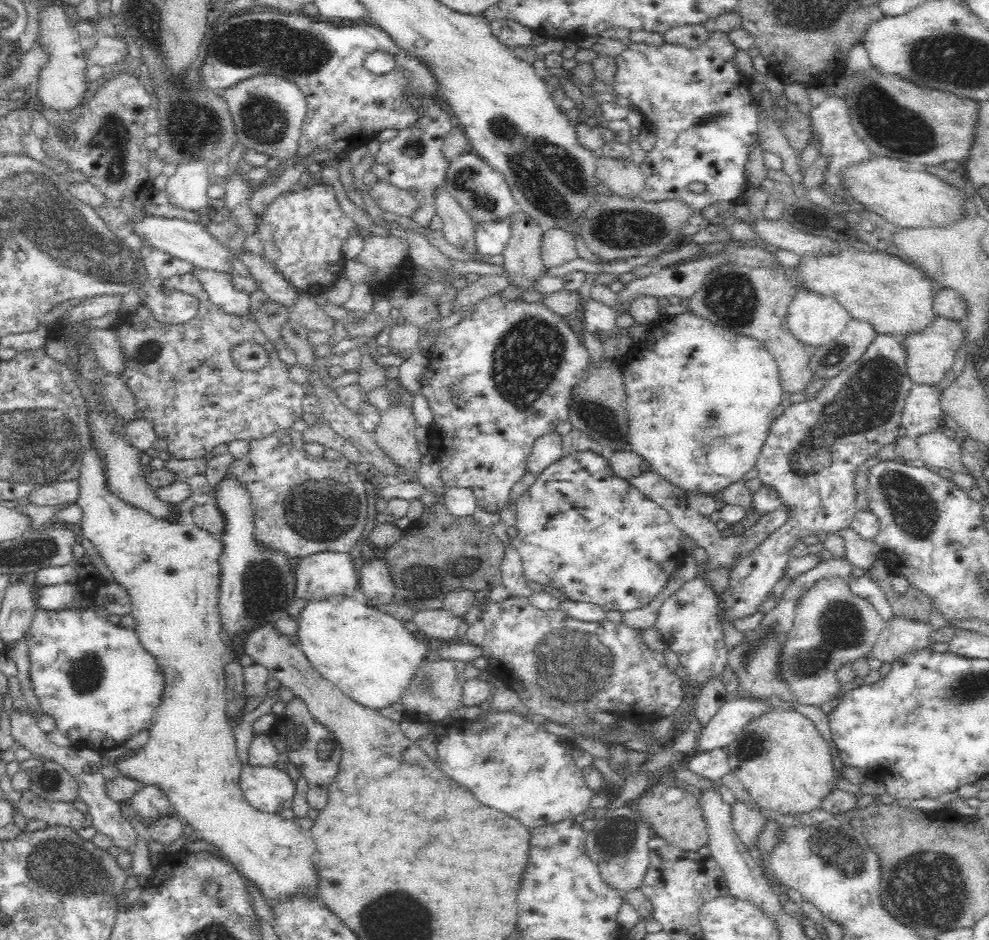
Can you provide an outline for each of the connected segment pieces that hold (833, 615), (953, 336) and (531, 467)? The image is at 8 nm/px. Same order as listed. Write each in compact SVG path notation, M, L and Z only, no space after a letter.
M840 576L819 578L797 600L792 628L785 636L777 656L777 677L784 682L793 696L793 700L800 705L819 707L830 702L838 696L842 687L840 679L837 677L838 669L867 657L872 652L878 635L884 627L885 620L875 606L869 600L852 593L845 578Z
M935 316L922 330L900 335L903 346L907 373L913 382L938 384L944 379L954 362L958 349L964 347L964 323L941 316Z
M555 430L540 436L535 442L527 466L528 472L540 475L550 464L565 456L561 436Z

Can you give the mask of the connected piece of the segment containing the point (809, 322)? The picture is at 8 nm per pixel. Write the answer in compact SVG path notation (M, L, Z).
M802 288L792 297L786 322L804 344L822 348L846 328L850 319L850 313L835 298Z

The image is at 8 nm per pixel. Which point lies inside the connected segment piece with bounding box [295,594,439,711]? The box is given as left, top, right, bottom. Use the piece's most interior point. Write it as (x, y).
(370, 655)

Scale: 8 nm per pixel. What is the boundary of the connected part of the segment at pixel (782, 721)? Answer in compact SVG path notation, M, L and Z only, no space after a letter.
M770 710L755 716L735 736L725 748L730 773L735 774L739 783L748 792L752 802L763 810L778 812L782 815L804 814L819 810L818 802L831 789L834 780L834 765L830 754L830 744L822 738L814 722L800 714L798 710Z

